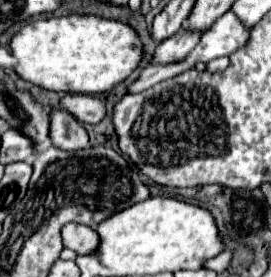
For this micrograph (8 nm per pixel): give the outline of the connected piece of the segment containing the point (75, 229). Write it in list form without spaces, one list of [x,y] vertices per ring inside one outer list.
[[[74,222],[62,228],[62,240],[66,248],[76,250],[78,254],[90,254],[94,252],[94,246],[98,246],[98,234],[94,234],[94,228]]]

